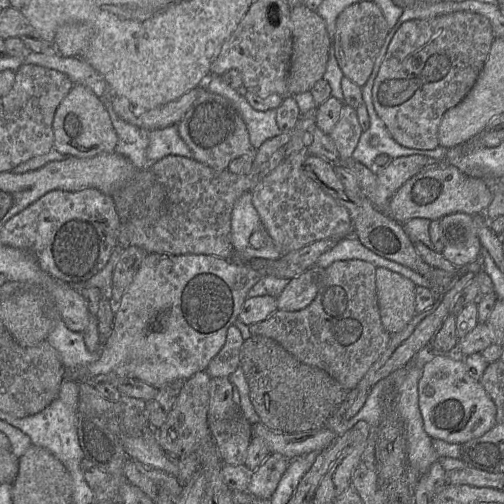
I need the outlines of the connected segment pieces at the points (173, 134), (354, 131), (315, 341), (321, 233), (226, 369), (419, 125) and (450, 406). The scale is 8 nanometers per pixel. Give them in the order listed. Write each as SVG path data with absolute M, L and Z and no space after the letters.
M177 124L161 129L148 130L149 143L146 158L154 163L168 155L178 155L192 158L192 152L180 137Z
M347 104L342 106L340 117L329 134L341 159L349 159L356 148L362 128L356 110Z
M342 260L325 268L314 300L299 311L277 309L266 320L249 326L252 336L264 336L279 343L300 362L327 372L347 391L354 389L387 348L391 335L384 328L377 300L376 267L363 260Z
M292 153L251 191L252 202L263 227L284 255L323 239L342 240L353 235L349 211L326 194L303 170L308 153Z
M235 325L227 330L224 346L210 361L206 371L210 378L229 376L240 366L240 352L244 339Z
M457 11L428 19L403 22L395 32L374 80L372 102L377 115L400 145L420 150L439 146L438 127L442 116L461 102L473 87L495 39L489 20L477 13Z
M457 348L456 350L454 350L454 353L434 352L431 356L427 356L427 361L423 364L423 373L418 383L418 395L419 395L419 408L421 411L422 418L423 418L423 426L426 433L432 439L440 439L450 444L461 445L471 439L484 435L494 426L496 406L493 400L489 397L489 395L483 388L483 386L480 384L480 382L471 378L469 374L467 373L465 363L464 363L464 357L458 357L457 355L454 355L454 354L459 354Z

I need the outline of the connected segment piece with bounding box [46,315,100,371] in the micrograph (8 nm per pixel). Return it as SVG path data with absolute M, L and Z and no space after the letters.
M53 316L53 328L46 340L59 353L65 369L79 371L97 361L100 351L89 351L84 343L82 332L74 332L66 327L58 316Z

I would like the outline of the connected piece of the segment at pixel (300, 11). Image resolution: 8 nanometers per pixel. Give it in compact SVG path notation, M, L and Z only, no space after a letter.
M306 5L291 8L293 48L287 78L288 92L296 95L312 89L322 79L328 61L329 36L321 16Z

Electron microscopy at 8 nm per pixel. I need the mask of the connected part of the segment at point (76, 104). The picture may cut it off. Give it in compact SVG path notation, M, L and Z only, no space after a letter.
M74 84L59 104L53 119L53 133L53 148L66 157L91 158L111 153L118 142L104 100L81 84Z

